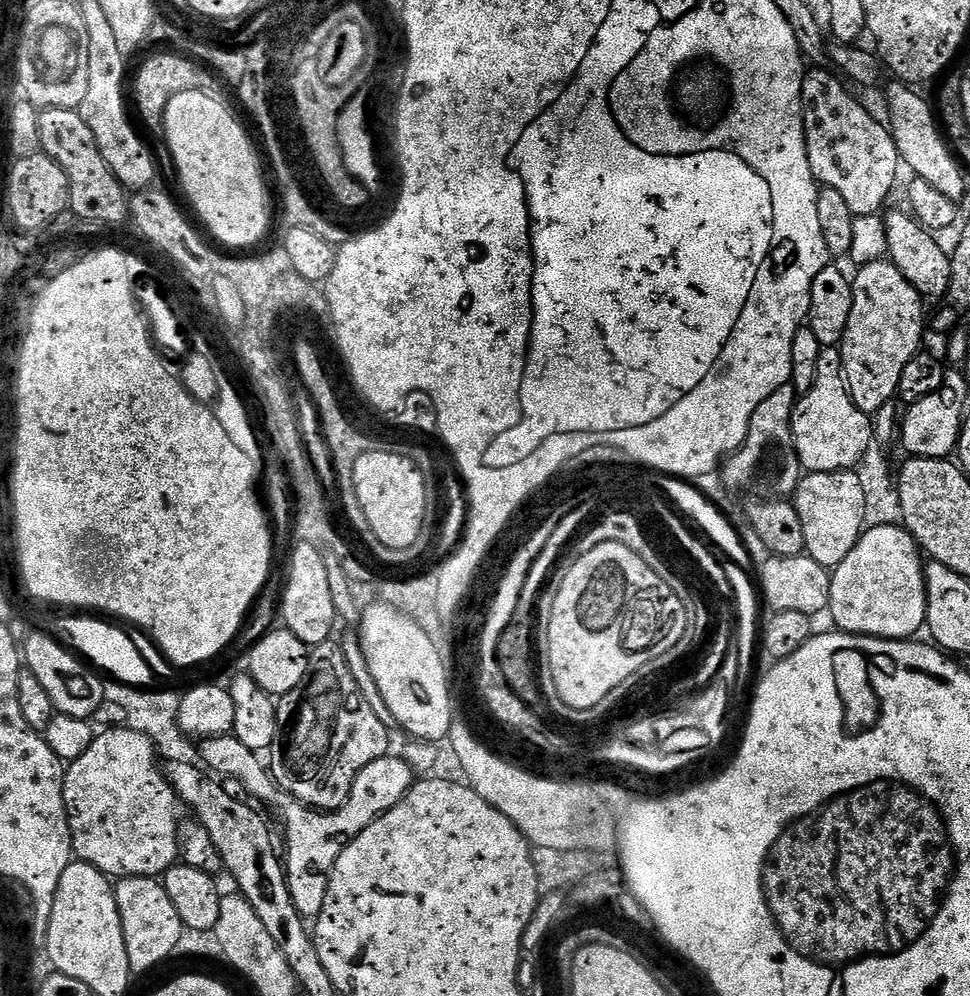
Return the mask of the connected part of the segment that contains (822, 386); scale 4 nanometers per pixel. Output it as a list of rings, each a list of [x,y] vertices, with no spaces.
[[[821,347],[818,378],[814,378],[814,386],[797,399],[792,429],[794,446],[805,473],[855,469],[867,448],[874,444],[873,417],[854,406],[854,398],[848,393],[848,384],[844,381],[844,363],[839,347]]]

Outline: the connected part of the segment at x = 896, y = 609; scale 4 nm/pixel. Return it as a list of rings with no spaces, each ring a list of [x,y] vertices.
[[[899,523],[868,528],[832,572],[828,612],[837,629],[883,640],[907,640],[925,627],[928,585],[922,549]]]

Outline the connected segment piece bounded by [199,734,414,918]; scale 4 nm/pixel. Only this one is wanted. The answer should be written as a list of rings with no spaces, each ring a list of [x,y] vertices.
[[[209,736],[201,739],[199,744],[199,759],[217,777],[238,778],[253,801],[273,804],[284,815],[284,820],[288,823],[288,841],[282,844],[282,863],[288,874],[294,906],[298,906],[306,918],[314,918],[322,910],[332,871],[344,847],[358,838],[358,834],[362,834],[362,830],[366,830],[366,826],[374,823],[383,812],[389,812],[412,789],[414,783],[411,766],[406,761],[399,760],[395,754],[389,754],[378,758],[378,762],[370,762],[370,766],[358,774],[341,808],[336,808],[333,812],[321,812],[318,808],[309,808],[307,804],[287,796],[272,779],[265,761],[263,764],[260,761],[263,759],[257,753],[246,750],[246,746],[242,746],[236,736]]]

